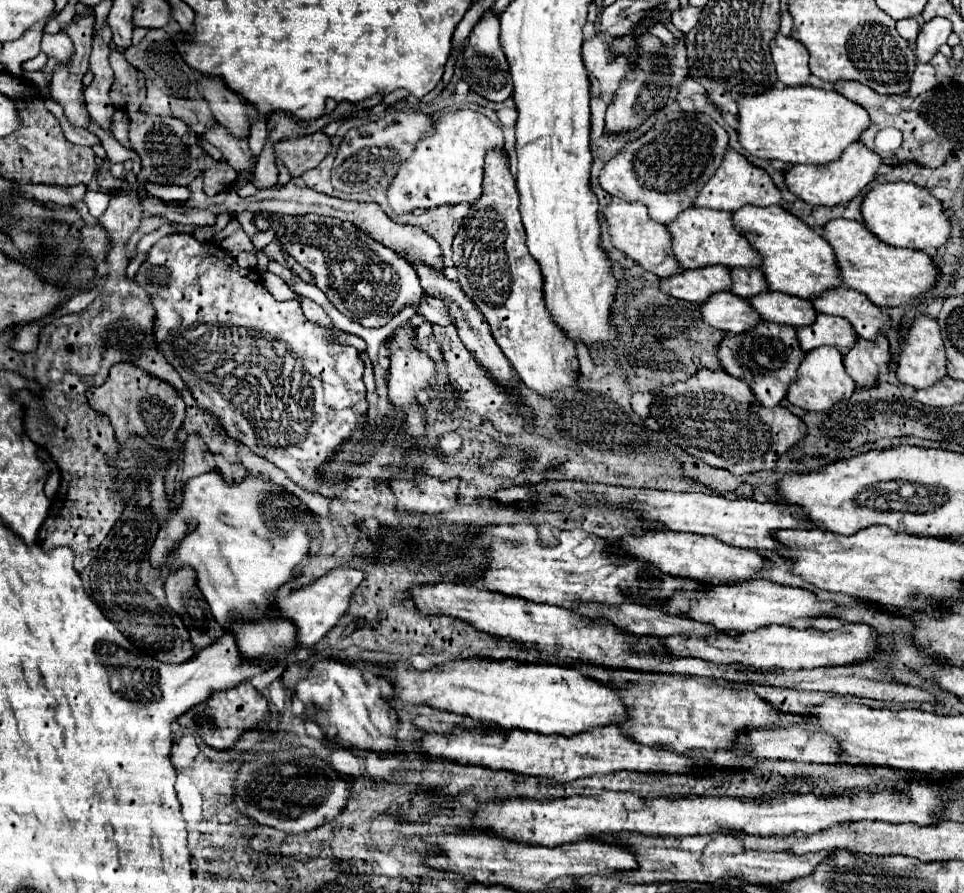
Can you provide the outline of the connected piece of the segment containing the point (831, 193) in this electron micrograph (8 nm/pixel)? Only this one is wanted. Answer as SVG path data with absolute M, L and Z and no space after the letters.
M861 142L849 146L839 160L829 162L825 166L809 166L809 164L797 164L785 172L787 186L793 194L797 194L801 200L809 204L823 204L823 206L837 206L837 204L847 204L851 202L857 194L861 194L877 176L879 168L883 166L881 156L871 152L867 146Z

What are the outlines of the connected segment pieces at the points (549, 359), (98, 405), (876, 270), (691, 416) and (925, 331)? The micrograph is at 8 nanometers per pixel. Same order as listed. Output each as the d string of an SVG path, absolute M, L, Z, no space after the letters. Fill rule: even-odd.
M491 150L485 158L483 184L483 196L475 202L469 216L463 218L453 238L455 262L459 260L457 284L463 286L463 280L469 280L469 290L463 288L463 292L469 292L469 298L485 314L495 342L521 376L521 382L537 394L553 396L557 390L577 384L577 350L549 318L541 290L543 276L537 260L525 246L519 196L509 172L509 162L505 162L505 156L497 150Z
M119 362L111 368L107 380L101 386L89 388L87 400L89 404L111 418L111 424L115 428L117 442L125 442L129 434L139 434L143 438L149 436L149 444L159 448L175 448L175 434L185 420L185 402L173 390L173 386L163 384L163 380L145 374L141 368L129 362ZM147 418L147 428L145 428Z
M831 220L825 226L825 240L833 244L837 264L843 270L843 280L849 288L865 294L879 308L905 306L921 294L937 286L941 278L939 266L927 252L913 252L907 248L893 248L881 244L873 232L869 232L863 222L853 220Z
M703 368L695 376L691 376L687 382L675 382L675 384L663 386L655 394L657 398L651 408L651 418L655 418L663 426L671 442L681 446L695 458L705 460L709 466L725 468L737 476L759 472L759 470L773 470L781 454L785 454L797 442L801 442L807 432L805 422L799 416L795 416L789 408L781 404L773 408L765 408L757 398L753 398L753 390L745 382L729 376L723 370L713 372L713 370Z
M919 316L913 322L911 330L909 330L909 336L905 340L903 352L899 354L899 362L897 362L899 364L897 366L897 378L899 378L899 382L903 382L907 386L913 386L917 390L929 388L931 384L937 384L939 380L943 380L947 376L945 362L947 362L945 342L943 342L943 336L939 332L937 320L933 320L929 316Z

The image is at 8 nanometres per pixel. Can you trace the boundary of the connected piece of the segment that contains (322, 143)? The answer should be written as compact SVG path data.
M317 130L301 138L285 138L275 144L275 160L281 160L291 178L315 168L331 152L331 138Z

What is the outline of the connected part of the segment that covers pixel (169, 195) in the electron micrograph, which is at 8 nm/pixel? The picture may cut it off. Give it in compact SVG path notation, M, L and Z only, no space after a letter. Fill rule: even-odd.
M145 184L147 192L161 200L187 200L189 190L183 186L159 186L159 184Z

